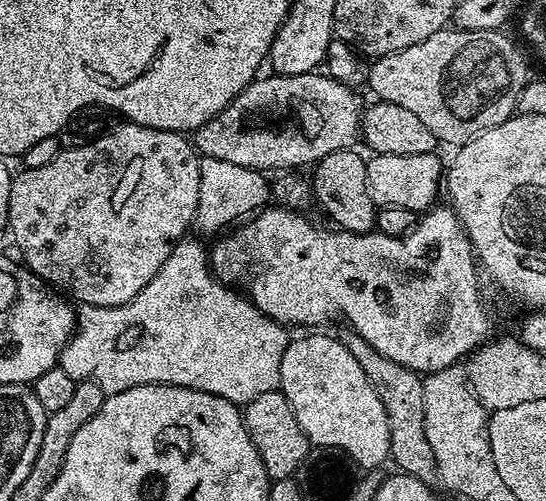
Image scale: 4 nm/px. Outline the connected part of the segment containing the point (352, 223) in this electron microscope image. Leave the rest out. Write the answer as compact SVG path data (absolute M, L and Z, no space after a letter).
M349 148L347 150L339 150L338 152L330 152L330 156L322 156L322 160L318 160L311 167L310 173L310 194L322 209L328 213L327 221L333 227L349 230L355 234L370 234L376 230L376 201L370 196L370 188L366 184L366 168L368 163L365 155L359 154L359 149Z

